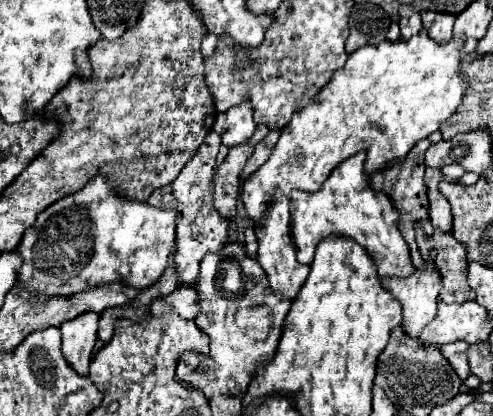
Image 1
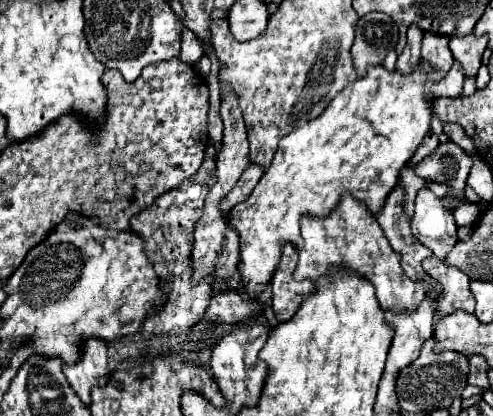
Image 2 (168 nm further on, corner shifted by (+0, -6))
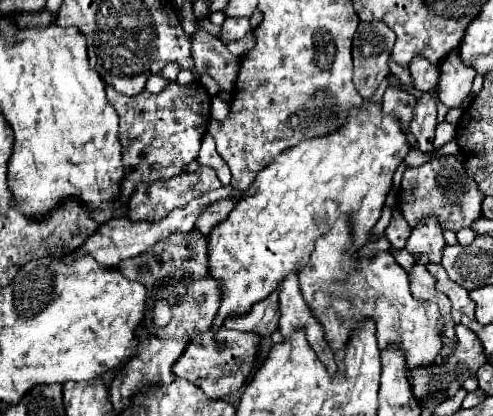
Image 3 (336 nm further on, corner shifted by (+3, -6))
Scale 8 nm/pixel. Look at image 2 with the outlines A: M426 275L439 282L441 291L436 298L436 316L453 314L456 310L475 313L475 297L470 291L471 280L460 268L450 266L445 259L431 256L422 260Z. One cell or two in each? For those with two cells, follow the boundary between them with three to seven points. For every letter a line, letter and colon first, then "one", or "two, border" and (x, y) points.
A: one

